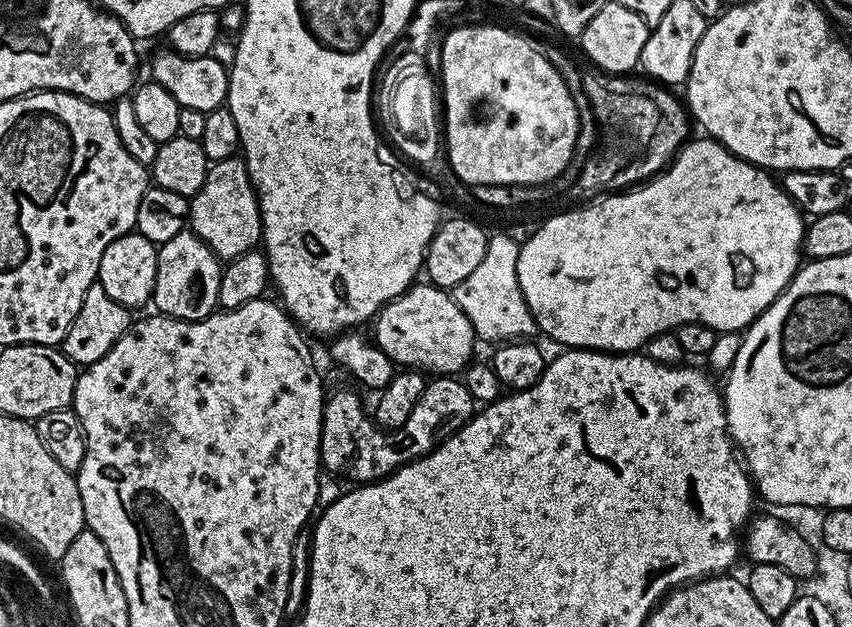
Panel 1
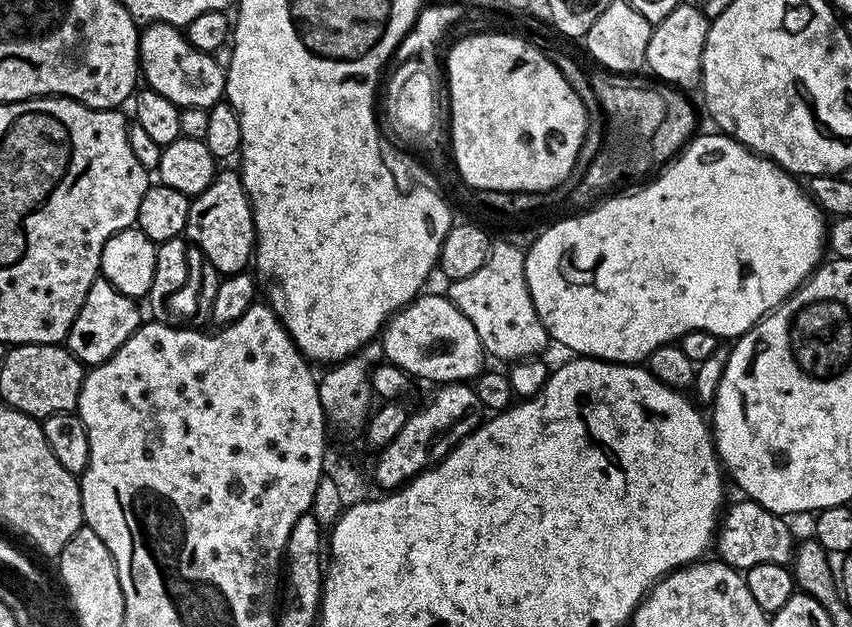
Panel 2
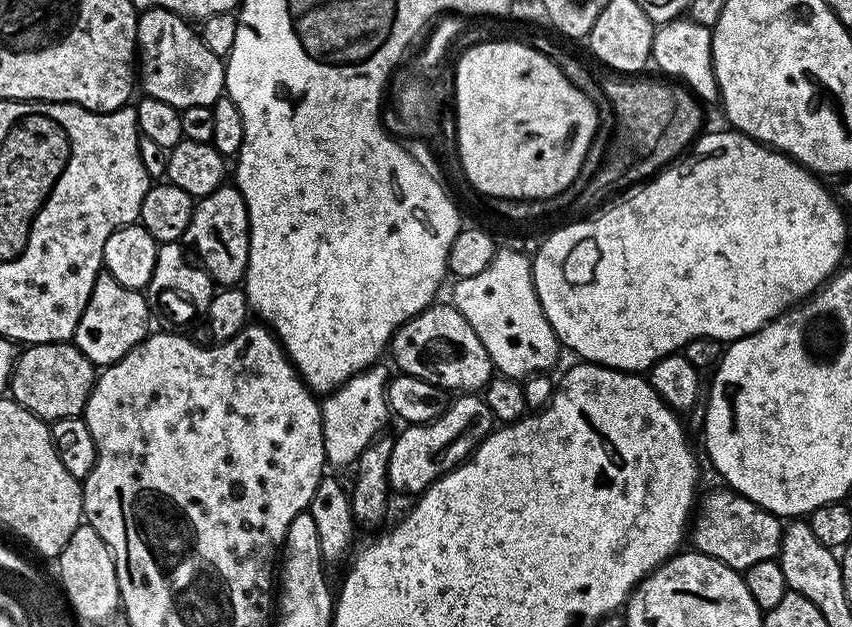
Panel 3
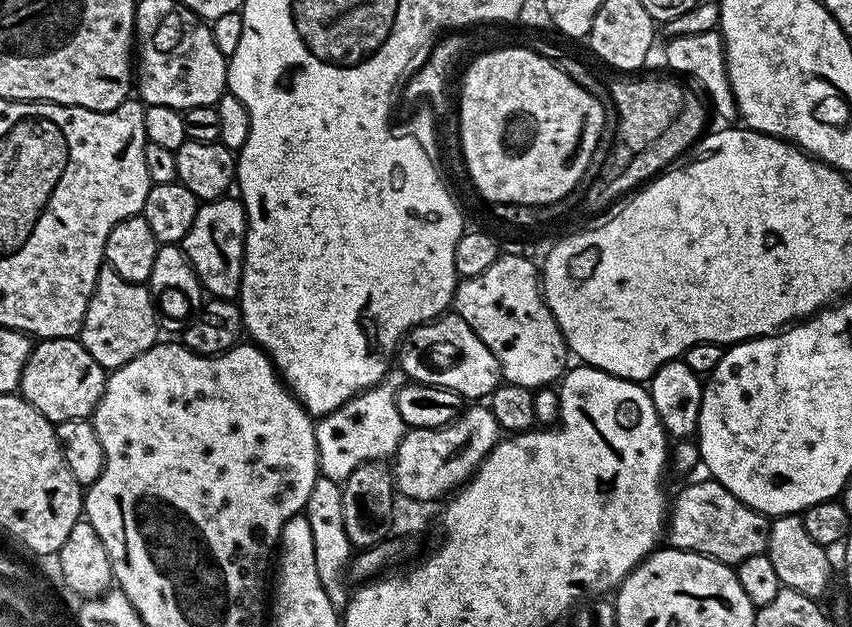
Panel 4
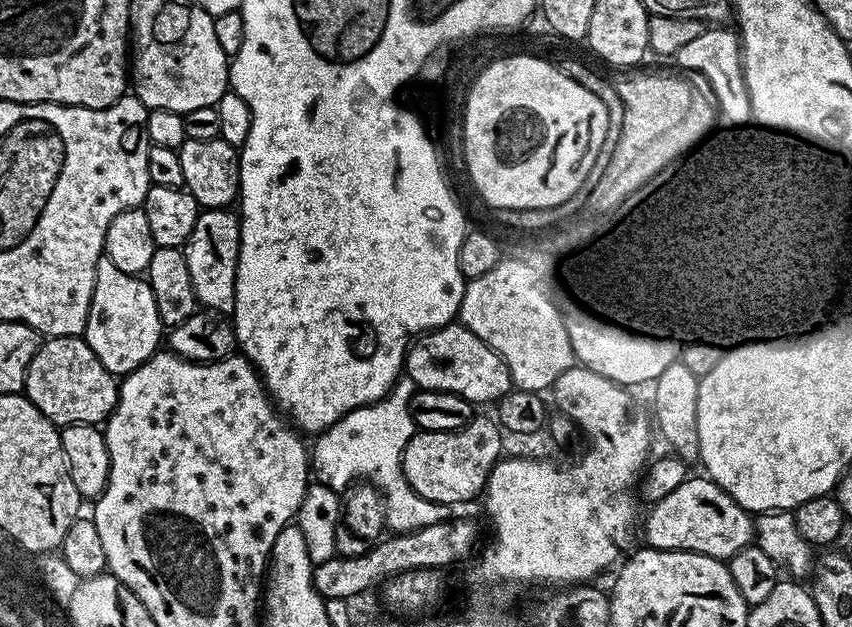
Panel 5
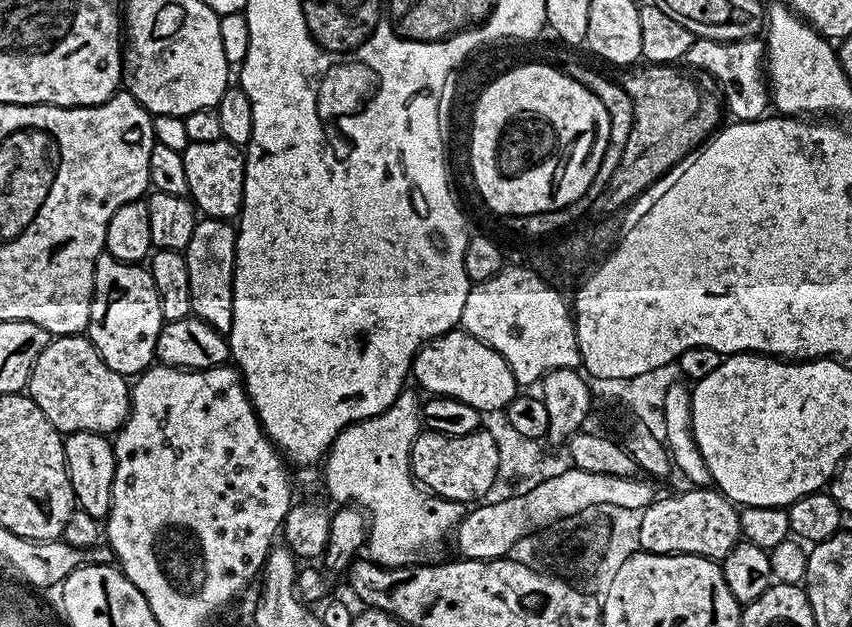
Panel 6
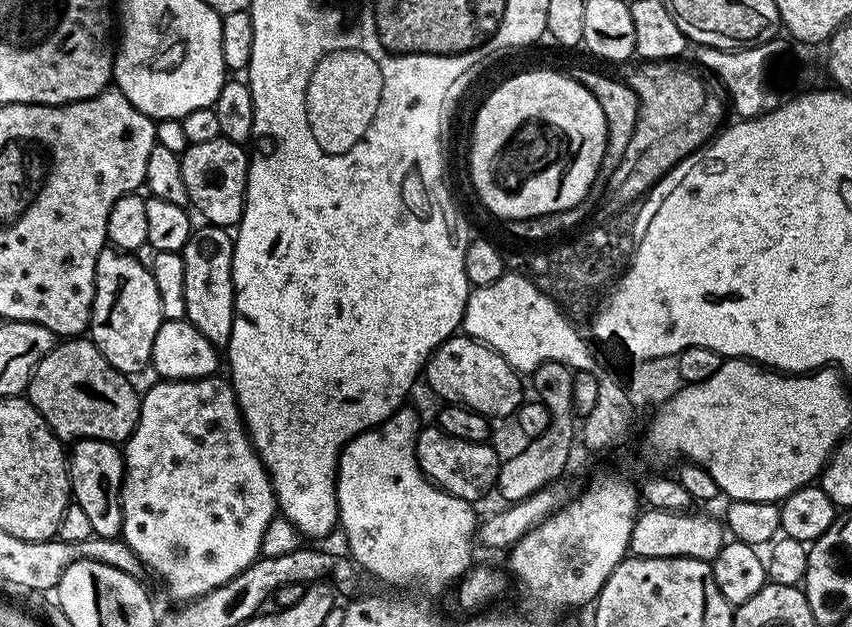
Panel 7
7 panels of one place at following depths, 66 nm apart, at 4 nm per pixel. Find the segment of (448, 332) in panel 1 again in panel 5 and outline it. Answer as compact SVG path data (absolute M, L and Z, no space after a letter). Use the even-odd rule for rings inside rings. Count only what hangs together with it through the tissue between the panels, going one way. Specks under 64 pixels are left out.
M453 322L434 332L423 333L411 341L406 357L406 375L425 392L449 392L466 398L473 406L491 405L513 389L508 367L502 358L482 338L459 322Z

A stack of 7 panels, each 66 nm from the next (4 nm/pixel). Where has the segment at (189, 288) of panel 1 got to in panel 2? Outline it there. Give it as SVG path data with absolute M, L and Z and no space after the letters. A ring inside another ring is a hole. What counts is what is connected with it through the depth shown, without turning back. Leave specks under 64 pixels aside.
M177 238L159 245L154 262L154 282L146 297L151 319L158 324L169 324L175 328L203 329L209 323L212 303L220 285L221 277L215 268L207 263L203 256L188 257L190 245L187 239Z

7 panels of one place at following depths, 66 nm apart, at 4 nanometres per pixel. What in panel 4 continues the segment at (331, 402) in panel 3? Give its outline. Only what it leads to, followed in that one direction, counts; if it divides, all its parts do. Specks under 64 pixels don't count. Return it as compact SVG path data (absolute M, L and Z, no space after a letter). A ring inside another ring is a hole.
M393 366L373 388L367 388L347 400L338 410L315 421L319 475L342 482L359 464L365 464L367 460L395 457L396 448L406 431L402 414L398 414L396 393L407 383L409 378L406 373L400 367Z

